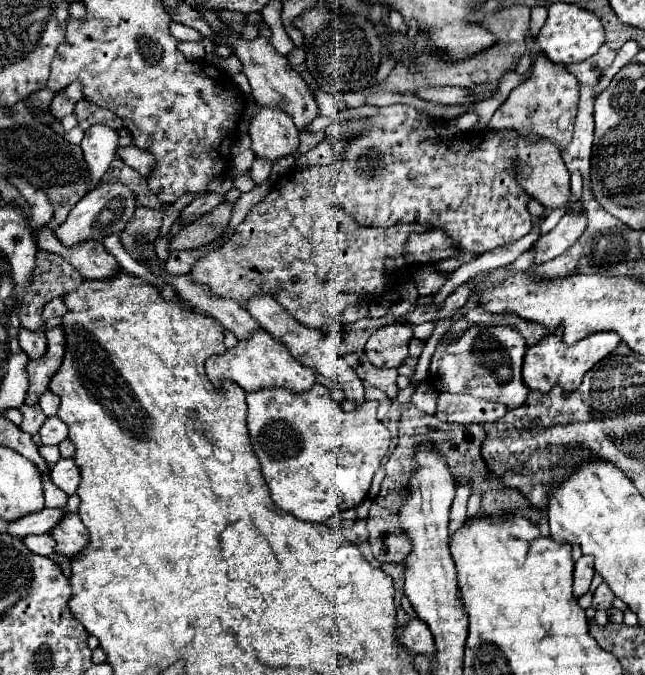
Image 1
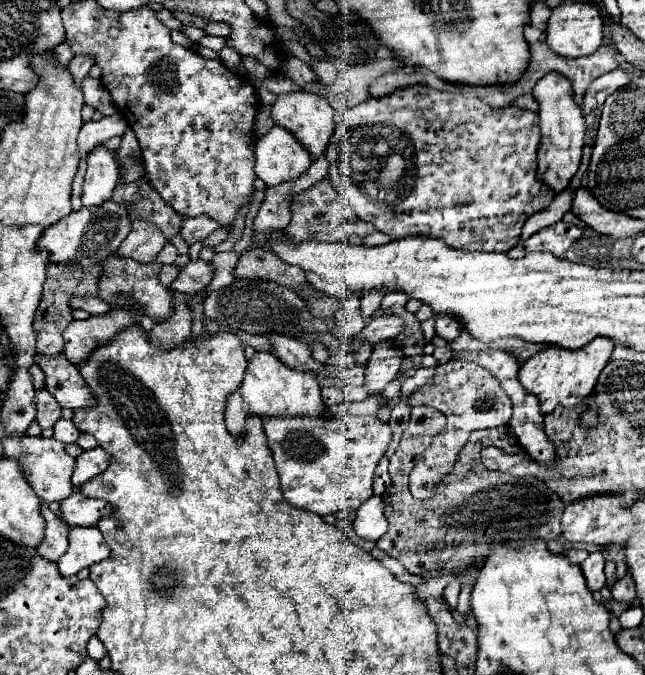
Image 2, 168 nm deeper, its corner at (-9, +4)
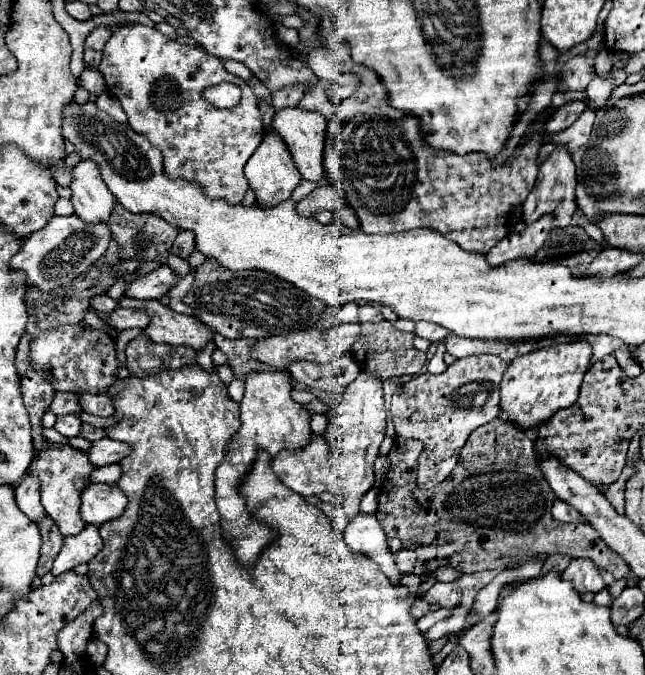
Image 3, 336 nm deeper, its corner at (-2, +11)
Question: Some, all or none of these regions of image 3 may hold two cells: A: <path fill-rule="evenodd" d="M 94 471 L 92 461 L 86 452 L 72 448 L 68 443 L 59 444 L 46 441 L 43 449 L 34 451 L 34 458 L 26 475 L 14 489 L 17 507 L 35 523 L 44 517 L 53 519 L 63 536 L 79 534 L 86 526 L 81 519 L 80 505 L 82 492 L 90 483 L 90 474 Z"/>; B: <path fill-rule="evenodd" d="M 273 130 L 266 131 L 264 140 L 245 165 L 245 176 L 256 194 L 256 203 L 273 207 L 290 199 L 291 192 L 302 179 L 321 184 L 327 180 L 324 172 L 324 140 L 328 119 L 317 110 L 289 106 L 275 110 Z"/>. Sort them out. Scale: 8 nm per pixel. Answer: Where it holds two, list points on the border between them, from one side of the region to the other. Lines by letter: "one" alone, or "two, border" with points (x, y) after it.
A: two, border (25, 475), (33, 475), (39, 481), (40, 504), (48, 516)
B: two, border (273, 130), (286, 145), (294, 166), (302, 178)

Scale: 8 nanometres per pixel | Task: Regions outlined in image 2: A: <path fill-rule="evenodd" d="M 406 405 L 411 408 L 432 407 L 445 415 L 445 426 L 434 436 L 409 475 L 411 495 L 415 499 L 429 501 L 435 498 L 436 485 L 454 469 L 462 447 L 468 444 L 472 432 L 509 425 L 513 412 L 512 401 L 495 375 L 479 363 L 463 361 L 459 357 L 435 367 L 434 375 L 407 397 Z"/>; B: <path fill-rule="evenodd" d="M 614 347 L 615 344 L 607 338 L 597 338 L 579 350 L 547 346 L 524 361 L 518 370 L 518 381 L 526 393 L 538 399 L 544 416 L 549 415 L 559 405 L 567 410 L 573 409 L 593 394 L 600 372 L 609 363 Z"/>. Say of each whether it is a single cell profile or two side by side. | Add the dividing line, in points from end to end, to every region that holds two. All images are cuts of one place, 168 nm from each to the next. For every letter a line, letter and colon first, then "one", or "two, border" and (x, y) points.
A: one
B: one

